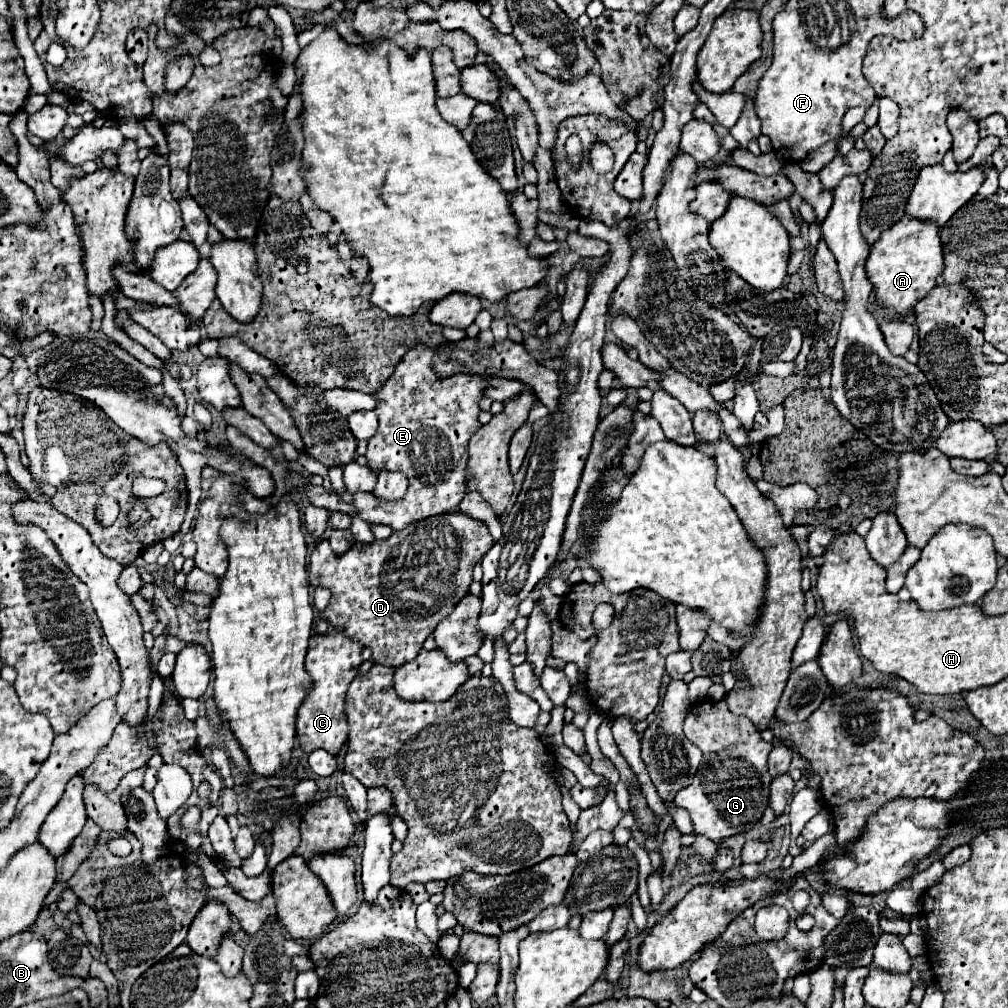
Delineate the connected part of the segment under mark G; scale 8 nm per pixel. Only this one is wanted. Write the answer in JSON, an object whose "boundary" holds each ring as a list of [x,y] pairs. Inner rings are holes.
{"boundary":[[[698,701],[694,703],[694,709],[688,713],[684,721],[684,735],[700,747],[704,753],[704,765],[698,769],[698,773],[692,779],[692,785],[680,789],[674,797],[674,805],[684,807],[694,823],[694,833],[706,835],[712,841],[726,839],[730,835],[746,833],[750,831],[762,817],[764,809],[768,807],[770,797],[770,773],[768,773],[768,753],[772,751],[772,743],[764,741],[754,727],[754,723],[742,715],[730,713],[726,701]]]}

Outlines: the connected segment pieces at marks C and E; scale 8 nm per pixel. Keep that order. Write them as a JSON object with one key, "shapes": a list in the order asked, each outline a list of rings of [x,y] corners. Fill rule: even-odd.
{"shapes":[[[[338,633],[336,637],[322,637],[322,635],[310,637],[305,669],[312,679],[312,685],[306,691],[306,697],[298,709],[298,721],[296,721],[298,739],[306,753],[322,747],[328,753],[336,755],[340,747],[344,745],[348,737],[344,693],[346,693],[346,685],[358,675],[358,667],[362,663],[360,651],[362,651],[362,645],[358,645],[356,641],[350,641],[350,637],[342,637],[342,633]]],[[[414,345],[408,349],[408,353],[402,357],[402,361],[394,367],[394,373],[386,379],[386,383],[374,391],[372,395],[378,399],[374,413],[378,415],[380,427],[376,435],[368,441],[368,451],[366,459],[368,463],[374,463],[374,459],[382,461],[384,465],[402,465],[400,471],[408,475],[408,493],[400,501],[382,501],[371,492],[346,493],[346,495],[336,495],[334,489],[324,489],[324,487],[310,487],[310,501],[316,507],[326,507],[328,511],[342,511],[358,513],[364,521],[368,523],[382,523],[392,529],[404,529],[420,519],[426,519],[430,515],[440,515],[454,511],[458,503],[464,499],[464,469],[468,461],[466,453],[466,441],[470,435],[474,435],[482,423],[478,421],[480,415],[480,399],[484,397],[484,387],[488,383],[488,377],[476,375],[476,373],[454,373],[450,377],[438,377],[436,371],[432,369],[434,355],[438,353],[438,347],[430,345]]]]}

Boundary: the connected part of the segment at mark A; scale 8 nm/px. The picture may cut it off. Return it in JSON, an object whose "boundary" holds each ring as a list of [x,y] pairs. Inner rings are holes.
{"boundary":[[[904,217],[890,229],[882,231],[866,259],[866,275],[874,285],[876,303],[900,315],[912,313],[914,305],[924,299],[942,275],[942,245],[938,225],[922,225],[914,217]]]}

